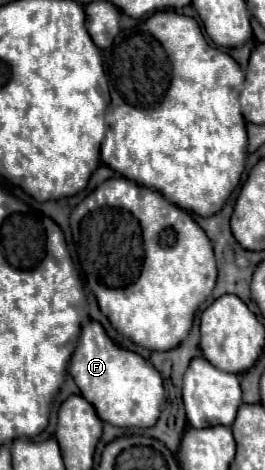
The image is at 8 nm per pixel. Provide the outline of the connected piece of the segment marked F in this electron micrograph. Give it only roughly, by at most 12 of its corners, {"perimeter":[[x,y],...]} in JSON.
{"perimeter":[[98,321],[82,327],[70,375],[96,415],[152,427],[162,375],[120,349]]}

